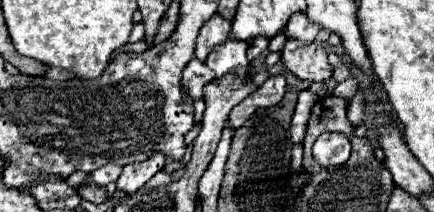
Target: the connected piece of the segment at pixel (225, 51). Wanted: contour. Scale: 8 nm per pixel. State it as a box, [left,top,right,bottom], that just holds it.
[206,38,250,80]

